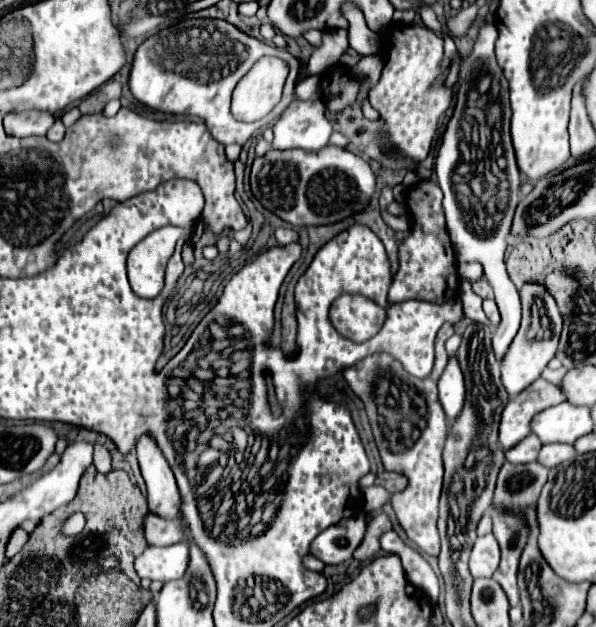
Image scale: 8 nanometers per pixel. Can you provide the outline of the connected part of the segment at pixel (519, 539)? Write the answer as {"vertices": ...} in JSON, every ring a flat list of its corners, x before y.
{"vertices":[[490,504,488,514,494,522,494,536,502,550,502,560,498,570,494,572,494,580,504,588,512,606,520,602,520,592,516,584,520,554,528,542,530,528,526,524,524,512,510,512,506,506]]}

